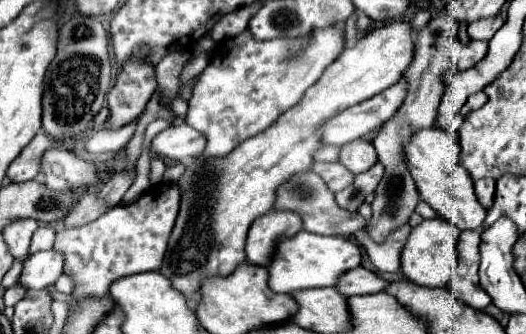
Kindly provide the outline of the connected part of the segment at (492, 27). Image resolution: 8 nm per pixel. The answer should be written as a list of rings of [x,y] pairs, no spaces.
[[[490,16],[490,18],[484,18],[484,20],[470,24],[468,34],[474,40],[490,40],[502,28],[502,24],[504,24],[504,20],[500,16]]]

